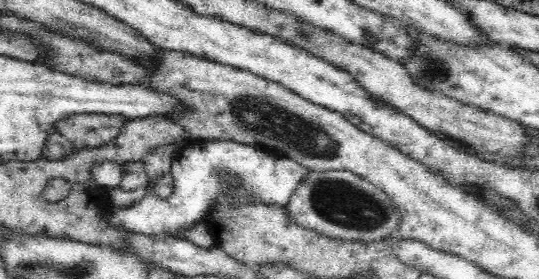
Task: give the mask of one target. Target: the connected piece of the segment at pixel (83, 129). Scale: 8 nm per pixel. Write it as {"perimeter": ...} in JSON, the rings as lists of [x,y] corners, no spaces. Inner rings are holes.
{"perimeter":[[[92,114],[87,116],[65,116],[48,134],[60,133],[68,139],[70,145],[77,149],[84,147],[99,147],[110,143],[120,133],[126,118],[122,115]]]}

